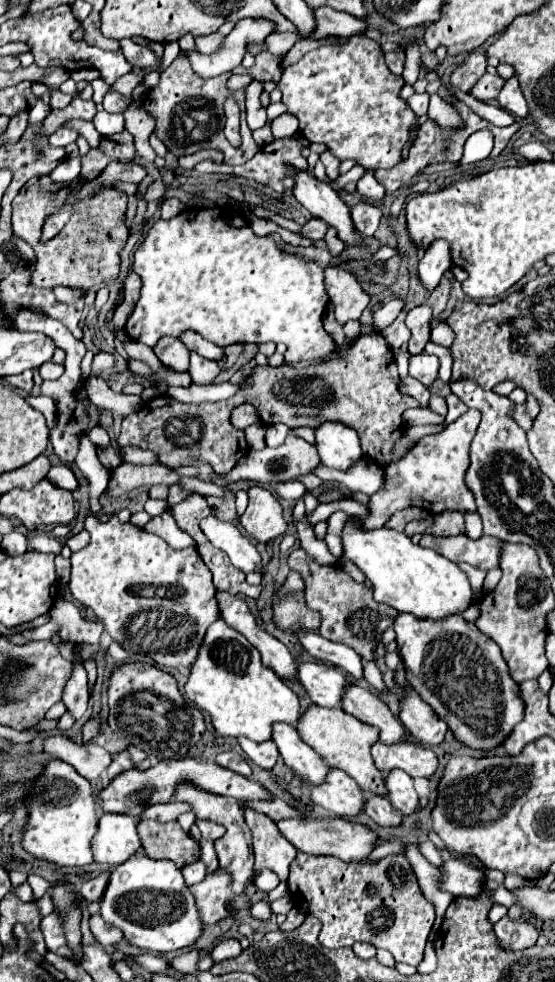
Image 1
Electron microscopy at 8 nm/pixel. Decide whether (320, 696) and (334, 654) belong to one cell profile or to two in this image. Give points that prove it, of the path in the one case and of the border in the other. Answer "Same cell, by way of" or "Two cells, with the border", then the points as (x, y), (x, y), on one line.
Two cells, with the border (313, 660), (329, 663), (333, 666), (336, 666), (338, 669), (344, 671), (344, 673), (346, 673), (348, 677), (352, 677), (353, 682)

